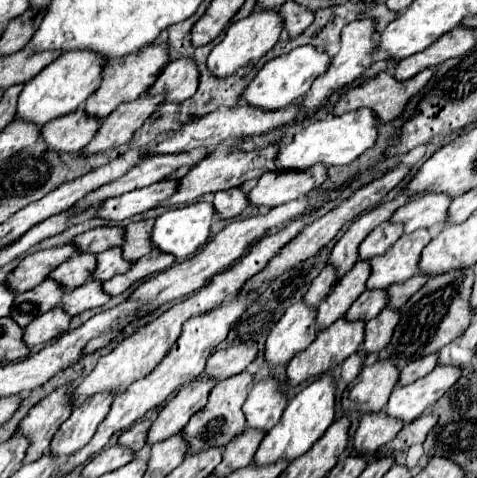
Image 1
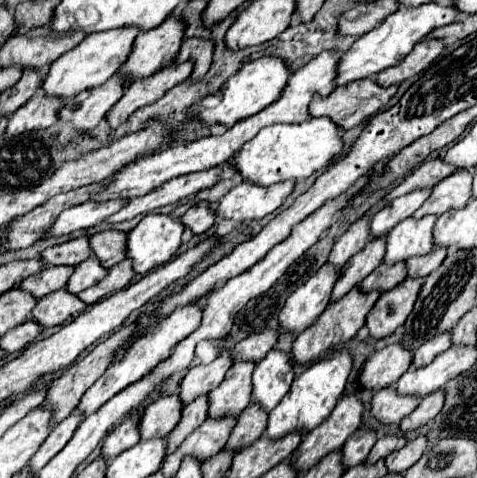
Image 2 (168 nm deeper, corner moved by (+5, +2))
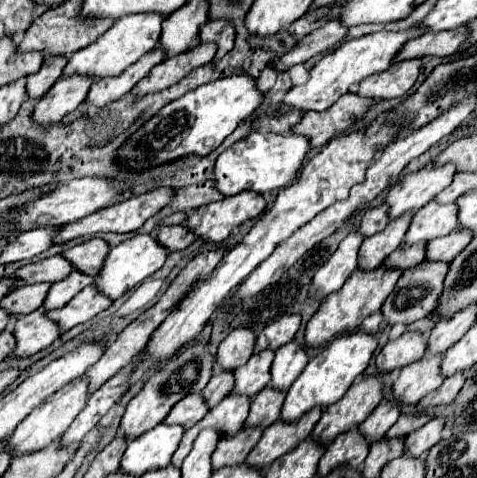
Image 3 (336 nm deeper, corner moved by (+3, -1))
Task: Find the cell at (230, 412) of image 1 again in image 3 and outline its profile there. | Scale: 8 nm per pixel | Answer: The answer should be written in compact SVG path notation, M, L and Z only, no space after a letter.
M265 349L251 355L251 359L235 371L235 389L233 393L243 393L255 397L269 383L269 369L273 363L275 351Z

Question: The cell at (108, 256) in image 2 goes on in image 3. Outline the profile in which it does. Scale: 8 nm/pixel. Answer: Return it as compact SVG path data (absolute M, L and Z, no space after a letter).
M89 239L81 245L63 251L63 257L71 263L73 269L93 277L99 273L107 253L109 253L109 245L103 239Z

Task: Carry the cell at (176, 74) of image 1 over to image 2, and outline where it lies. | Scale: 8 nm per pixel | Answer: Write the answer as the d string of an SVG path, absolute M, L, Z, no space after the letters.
M187 38L187 40L183 40L181 50L173 64L193 60L193 74L189 76L189 80L195 82L195 80L203 78L203 74L207 74L207 70L211 66L211 58L213 58L213 44L209 40Z

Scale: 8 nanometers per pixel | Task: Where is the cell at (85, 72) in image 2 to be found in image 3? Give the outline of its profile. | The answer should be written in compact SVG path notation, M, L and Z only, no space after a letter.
M131 13L129 17L121 17L121 21L115 21L115 25L105 31L95 43L89 47L73 53L67 67L63 69L63 75L71 73L85 73L93 77L107 77L107 75L119 75L129 65L133 65L137 59L141 59L145 53L155 49L161 39L161 23L165 17L157 17L155 13Z

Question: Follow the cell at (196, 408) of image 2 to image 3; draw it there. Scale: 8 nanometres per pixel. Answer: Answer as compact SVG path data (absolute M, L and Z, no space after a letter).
M215 373L211 377L211 381L207 383L207 387L201 391L205 395L209 407L215 407L217 401L227 397L231 393L231 389L233 389L233 383L235 383L233 373Z

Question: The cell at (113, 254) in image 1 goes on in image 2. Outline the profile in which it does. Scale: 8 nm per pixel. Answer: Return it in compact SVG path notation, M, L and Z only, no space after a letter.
M89 258L75 268L75 272L73 272L73 276L65 288L73 294L79 294L85 288L93 286L95 282L101 282L105 276L107 276L107 268L99 266L99 262L95 262L95 258Z

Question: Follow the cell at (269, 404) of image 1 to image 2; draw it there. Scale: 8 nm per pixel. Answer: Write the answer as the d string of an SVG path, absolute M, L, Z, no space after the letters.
M271 350L253 370L251 402L271 412L279 400L289 392L293 382L293 362L285 352Z

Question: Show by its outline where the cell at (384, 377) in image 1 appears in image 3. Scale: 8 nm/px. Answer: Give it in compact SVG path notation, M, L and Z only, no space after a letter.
M405 331L399 339L389 341L377 355L377 367L381 371L401 369L425 355L427 339L421 331Z

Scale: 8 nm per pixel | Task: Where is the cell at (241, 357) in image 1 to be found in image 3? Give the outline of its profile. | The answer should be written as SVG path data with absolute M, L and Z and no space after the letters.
M285 315L285 317L279 317L277 321L269 323L257 337L257 345L255 345L255 351L263 351L263 349L279 349L281 345L289 343L297 329L301 325L301 315Z

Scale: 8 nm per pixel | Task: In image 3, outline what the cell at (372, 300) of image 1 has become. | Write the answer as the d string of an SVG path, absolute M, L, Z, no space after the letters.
M401 243L385 261L385 267L399 267L399 269L409 269L425 261L425 245L405 245Z

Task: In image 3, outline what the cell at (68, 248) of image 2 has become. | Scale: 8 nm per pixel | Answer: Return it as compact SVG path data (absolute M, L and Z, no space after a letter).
M53 255L49 259L29 263L13 273L13 279L19 279L23 283L55 283L61 281L65 275L69 275L73 269L69 267L69 261L65 261L61 255Z

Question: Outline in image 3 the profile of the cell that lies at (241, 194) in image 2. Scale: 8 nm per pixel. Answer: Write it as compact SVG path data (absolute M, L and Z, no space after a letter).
M237 193L237 197L225 197L221 201L201 205L191 215L187 215L185 225L195 233L195 237L203 241L221 243L229 237L229 233L245 223L247 219L255 219L263 213L265 201L259 193Z

